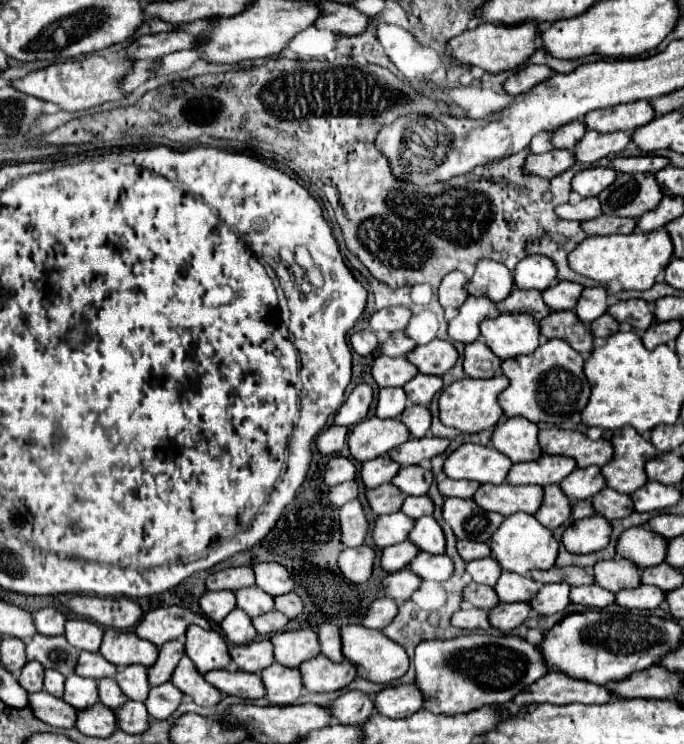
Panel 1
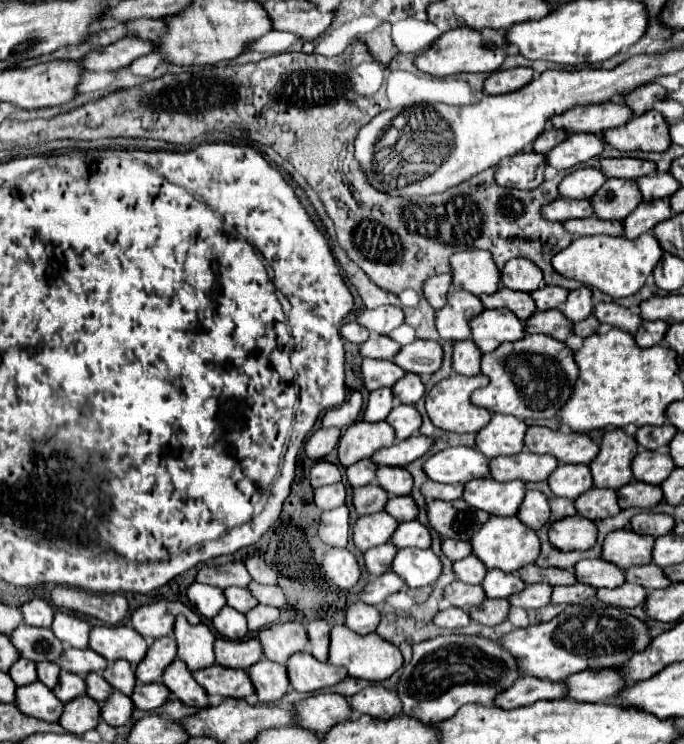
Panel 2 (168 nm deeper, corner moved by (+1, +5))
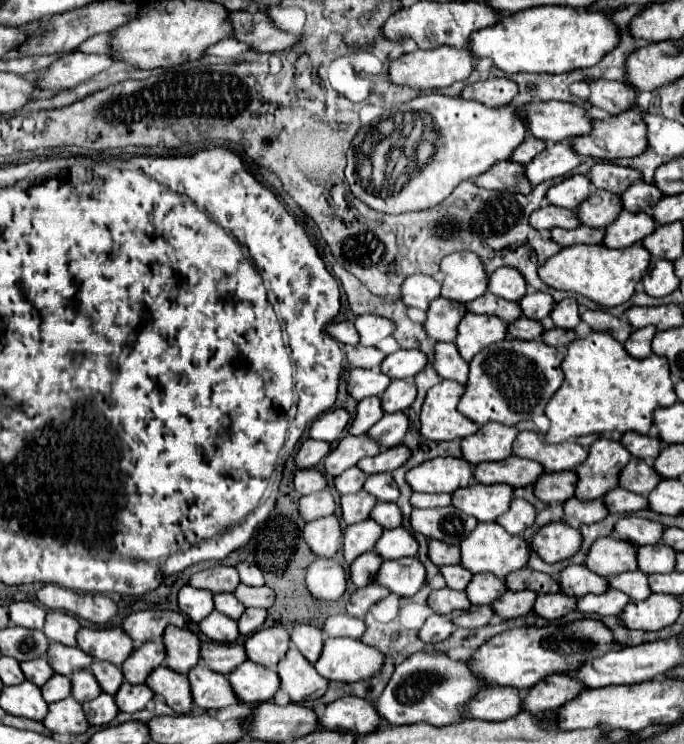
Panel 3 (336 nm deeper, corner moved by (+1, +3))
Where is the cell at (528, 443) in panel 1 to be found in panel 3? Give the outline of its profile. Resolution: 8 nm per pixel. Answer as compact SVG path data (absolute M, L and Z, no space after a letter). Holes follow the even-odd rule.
M488 422L476 434L462 440L462 456L472 466L480 462L496 462L500 458L508 458L512 456L512 442L516 434L518 430L514 426Z

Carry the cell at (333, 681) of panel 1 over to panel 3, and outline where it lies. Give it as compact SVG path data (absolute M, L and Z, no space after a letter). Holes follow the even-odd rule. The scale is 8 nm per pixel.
M290 648L288 654L278 662L278 676L280 688L290 696L292 702L318 700L330 686L330 680L320 676L296 648Z

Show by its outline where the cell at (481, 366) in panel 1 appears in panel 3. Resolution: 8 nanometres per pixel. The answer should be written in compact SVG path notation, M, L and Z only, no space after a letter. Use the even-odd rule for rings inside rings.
M438 342L434 368L436 368L436 372L438 372L442 378L446 378L446 380L456 380L456 382L460 382L460 384L468 382L470 366L468 366L468 362L464 362L464 358L460 358L460 352L456 350L454 344Z

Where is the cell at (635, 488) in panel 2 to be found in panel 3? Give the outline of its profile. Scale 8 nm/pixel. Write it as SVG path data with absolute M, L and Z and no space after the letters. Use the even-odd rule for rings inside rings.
M614 488L604 496L604 502L608 506L610 512L618 512L618 514L626 514L626 512L636 512L636 510L644 510L648 508L648 498L634 494L630 490L624 488Z

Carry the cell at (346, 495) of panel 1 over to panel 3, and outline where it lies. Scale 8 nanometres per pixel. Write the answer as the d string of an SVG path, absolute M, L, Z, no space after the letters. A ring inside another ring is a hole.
M328 490L300 498L300 514L306 522L322 518L322 516L330 516L334 510L336 510L336 502Z

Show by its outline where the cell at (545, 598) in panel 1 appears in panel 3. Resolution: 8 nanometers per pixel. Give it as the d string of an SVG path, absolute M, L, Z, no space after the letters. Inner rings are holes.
M508 590L502 598L498 598L492 608L498 616L502 618L518 618L518 616L526 616L532 612L534 602L536 602L536 592L532 590L522 590L522 592L512 592Z

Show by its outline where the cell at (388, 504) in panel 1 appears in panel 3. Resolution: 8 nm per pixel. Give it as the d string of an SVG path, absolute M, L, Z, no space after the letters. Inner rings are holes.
M366 490L346 494L340 498L342 518L346 524L356 524L370 518L370 512L374 506L376 506L376 498L372 494L366 494Z

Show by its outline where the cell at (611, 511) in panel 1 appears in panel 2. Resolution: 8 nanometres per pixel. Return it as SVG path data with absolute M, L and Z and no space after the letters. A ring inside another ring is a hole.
M590 488L588 492L580 494L574 500L576 514L588 520L604 520L608 516L616 516L618 508L618 494L610 488Z

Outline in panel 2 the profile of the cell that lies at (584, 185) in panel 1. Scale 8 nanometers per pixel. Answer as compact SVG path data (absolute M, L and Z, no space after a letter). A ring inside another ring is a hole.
M578 168L578 170L570 172L558 184L558 192L560 192L562 198L582 200L582 198L590 198L604 182L606 182L606 178L600 170L596 170L596 168Z

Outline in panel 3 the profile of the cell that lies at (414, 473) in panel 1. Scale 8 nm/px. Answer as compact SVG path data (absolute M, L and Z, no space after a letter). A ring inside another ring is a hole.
M372 474L364 482L364 490L374 494L382 502L396 502L400 498L398 484L394 482L392 474Z

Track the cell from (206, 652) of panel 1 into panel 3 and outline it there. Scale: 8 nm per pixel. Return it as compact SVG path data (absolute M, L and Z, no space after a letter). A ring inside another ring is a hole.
M168 626L164 632L164 644L168 650L168 668L188 674L200 662L200 640L190 628Z

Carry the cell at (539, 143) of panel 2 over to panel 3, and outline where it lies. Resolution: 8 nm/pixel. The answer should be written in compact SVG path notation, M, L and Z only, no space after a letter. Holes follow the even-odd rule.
M526 138L512 154L512 160L520 162L520 164L528 164L536 154L540 154L542 150L546 148L546 142L544 140L538 140L538 138Z

